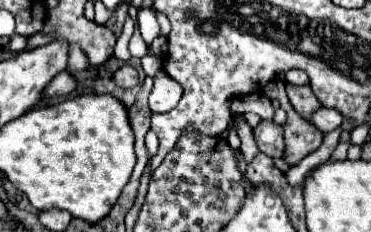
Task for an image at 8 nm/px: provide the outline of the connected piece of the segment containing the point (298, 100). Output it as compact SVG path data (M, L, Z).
M288 83L286 93L288 93L288 99L290 99L292 107L296 109L296 113L300 113L304 119L308 119L310 113L320 107L320 101L312 93L310 85L290 85Z

